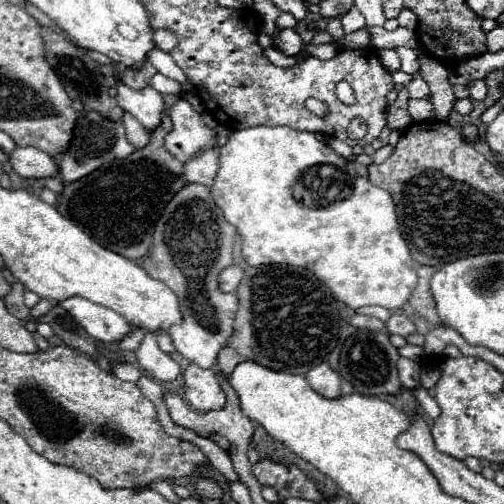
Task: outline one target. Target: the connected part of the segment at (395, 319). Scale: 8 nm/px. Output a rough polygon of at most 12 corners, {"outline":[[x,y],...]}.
{"outline":[[393,314],[385,330],[389,334],[415,334],[415,324]]}

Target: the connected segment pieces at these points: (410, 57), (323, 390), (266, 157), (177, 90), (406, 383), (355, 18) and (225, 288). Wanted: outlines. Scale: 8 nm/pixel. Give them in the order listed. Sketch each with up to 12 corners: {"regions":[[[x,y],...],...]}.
{"regions":[[[395,48],[405,74],[419,72],[419,48]],[[327,364],[307,372],[323,398],[339,396],[339,376]],[[233,130],[211,196],[249,266],[353,310],[417,286],[389,192],[311,132]],[[155,74],[149,86],[161,94],[181,94],[181,84]],[[401,358],[397,362],[403,388],[421,386],[419,364]],[[349,12],[341,18],[347,34],[365,26],[359,12]],[[227,266],[219,274],[221,292],[235,292],[243,278],[239,266]]]}

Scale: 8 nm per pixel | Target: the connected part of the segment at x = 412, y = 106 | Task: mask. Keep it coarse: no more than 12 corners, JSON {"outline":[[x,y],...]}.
{"outline":[[429,98],[409,100],[409,114],[415,122],[435,120]]}

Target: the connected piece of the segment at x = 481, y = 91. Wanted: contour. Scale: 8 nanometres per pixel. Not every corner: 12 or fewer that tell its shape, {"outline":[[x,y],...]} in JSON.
{"outline":[[485,80],[469,84],[469,98],[483,100],[487,96]]}

